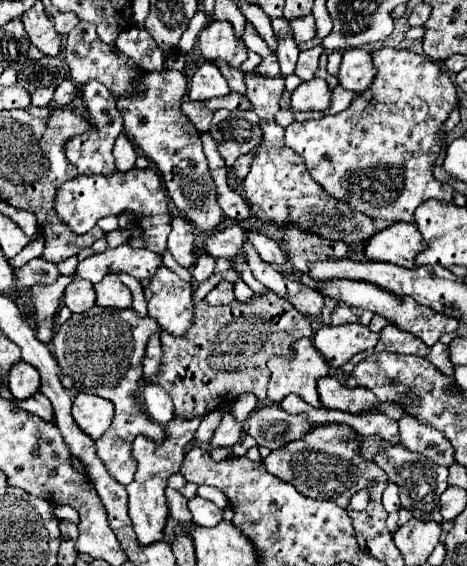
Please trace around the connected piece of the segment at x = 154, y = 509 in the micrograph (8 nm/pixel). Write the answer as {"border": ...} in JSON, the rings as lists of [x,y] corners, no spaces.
{"border":[[[174,416],[167,424],[164,424],[164,430],[168,430],[168,438],[164,438],[164,442],[152,442],[142,436],[132,442],[132,456],[136,460],[136,474],[134,474],[134,480],[126,486],[126,492],[130,496],[130,504],[128,504],[130,520],[134,524],[134,532],[136,532],[138,542],[142,546],[162,540],[162,528],[164,528],[166,514],[168,514],[164,488],[166,488],[168,476],[180,470],[180,464],[184,458],[184,446],[194,438],[198,424],[200,424],[200,418],[180,420]]]}

